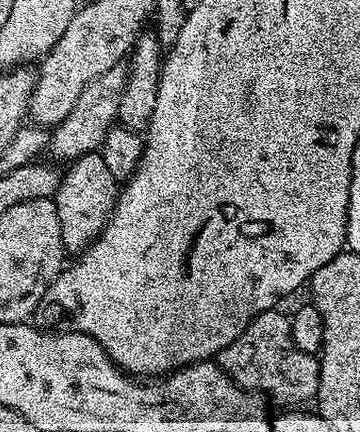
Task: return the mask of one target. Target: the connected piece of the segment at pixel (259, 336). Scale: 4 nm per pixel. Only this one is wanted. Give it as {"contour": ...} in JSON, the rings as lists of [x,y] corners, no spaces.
{"contour":[[[271,310],[254,317],[249,326],[223,352],[218,353],[216,363],[247,392],[286,404],[282,406],[302,406],[305,400],[313,401],[318,395],[320,360],[315,353],[300,350],[292,342],[289,319],[276,313]]]}

